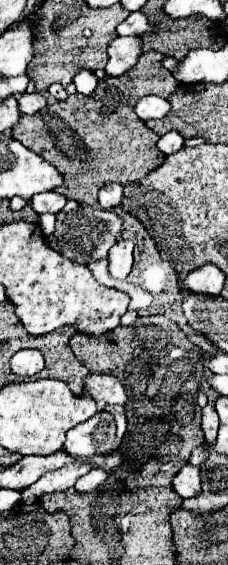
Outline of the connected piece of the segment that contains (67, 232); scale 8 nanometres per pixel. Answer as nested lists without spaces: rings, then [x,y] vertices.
[[[80,206],[74,212],[58,212],[56,214],[56,236],[60,240],[60,254],[66,258],[78,262],[78,264],[88,264],[92,260],[100,260],[108,256],[108,250],[118,242],[122,232],[122,220],[108,210],[102,208],[92,208],[92,206]]]

